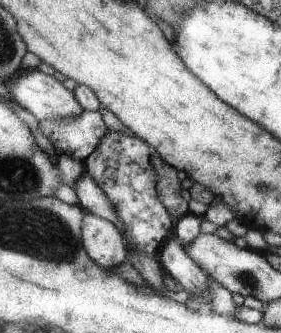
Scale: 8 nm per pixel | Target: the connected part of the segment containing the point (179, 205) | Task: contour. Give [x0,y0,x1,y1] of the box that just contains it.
[151,151,189,221]

